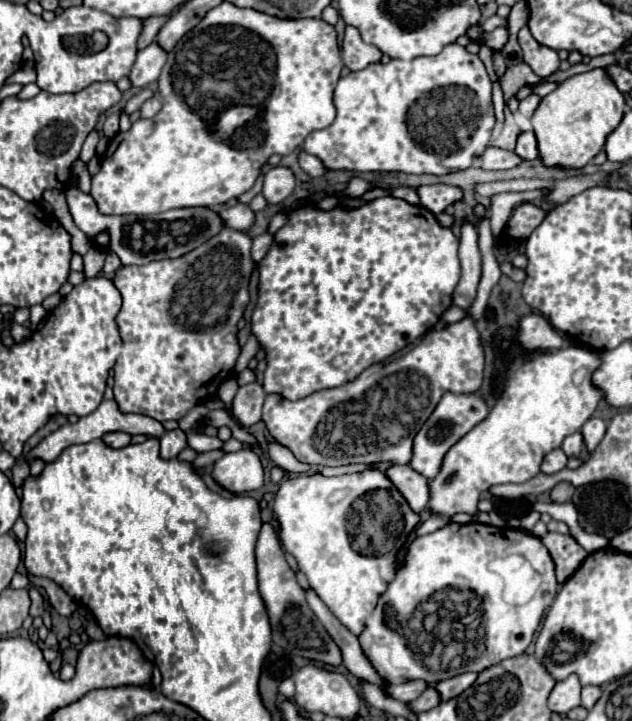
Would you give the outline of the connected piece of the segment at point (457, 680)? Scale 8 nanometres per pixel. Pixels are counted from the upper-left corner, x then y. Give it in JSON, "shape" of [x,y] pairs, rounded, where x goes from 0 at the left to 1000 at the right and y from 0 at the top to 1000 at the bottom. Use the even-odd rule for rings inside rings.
{"shape":[[[733,933],[733,936],[723,936],[717,942],[707,942],[707,945],[698,945],[688,950],[688,958],[698,964],[698,972],[710,972],[723,964],[729,964],[739,953],[745,953],[755,942],[755,933]]]}

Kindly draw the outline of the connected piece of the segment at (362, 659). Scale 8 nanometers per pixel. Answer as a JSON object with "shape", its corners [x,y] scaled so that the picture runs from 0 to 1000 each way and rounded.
{"shape":[[[486,820],[486,836],[492,842],[492,847],[502,853],[502,859],[511,864],[511,870],[517,872],[517,878],[524,881],[524,886],[536,895],[540,900],[540,908],[543,908],[543,922],[568,942],[578,942],[584,947],[593,947],[593,950],[603,950],[603,939],[597,936],[597,931],[587,925],[587,920],[581,917],[581,911],[574,908],[571,903],[571,895],[565,889],[565,883],[546,872],[530,856],[527,850],[514,842],[514,836],[508,836],[508,831],[495,822],[495,820]]]}

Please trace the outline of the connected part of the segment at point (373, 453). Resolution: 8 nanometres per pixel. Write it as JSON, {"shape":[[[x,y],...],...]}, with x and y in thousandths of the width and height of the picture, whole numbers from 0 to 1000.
{"shape":[[[748,442],[704,456],[682,456],[647,490],[578,512],[565,526],[527,540],[502,542],[483,553],[457,556],[422,548],[416,584],[429,606],[489,645],[631,642],[650,637],[657,601],[685,573],[704,542],[742,545],[764,531],[767,490]]]}

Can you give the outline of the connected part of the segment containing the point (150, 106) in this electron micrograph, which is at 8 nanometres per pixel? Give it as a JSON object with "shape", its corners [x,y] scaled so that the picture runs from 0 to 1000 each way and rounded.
{"shape":[[[239,135],[239,137],[233,137],[233,140],[226,143],[226,148],[223,148],[223,162],[226,162],[226,165],[236,165],[236,162],[248,160],[252,151],[255,151],[255,137],[252,137],[252,135]]]}

